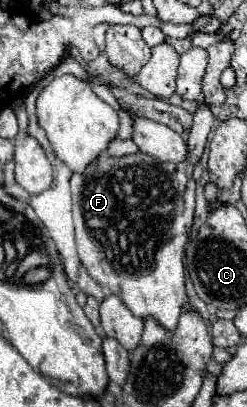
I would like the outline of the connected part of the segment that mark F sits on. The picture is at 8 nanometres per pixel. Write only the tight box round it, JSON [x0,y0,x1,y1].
[70,105,214,329]

